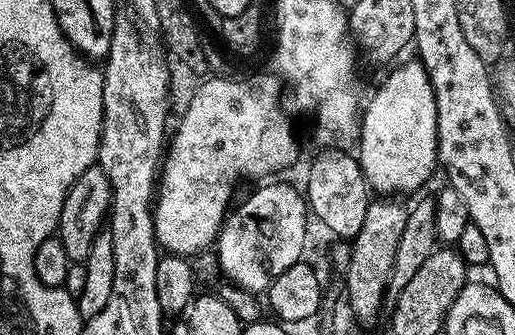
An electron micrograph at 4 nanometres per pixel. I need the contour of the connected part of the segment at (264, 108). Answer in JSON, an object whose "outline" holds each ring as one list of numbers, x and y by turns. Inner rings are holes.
{"outline":[[269,73,261,79,212,78,205,78,201,82,205,83,193,93,176,132,173,135,171,132,170,142,158,171,152,224,156,230,157,244,170,255,193,257,203,247,211,248,233,202,232,186,236,179,263,180,265,177,275,176,272,174,286,170,300,151,296,135,292,132,292,123,280,108,281,84,275,74]]}

